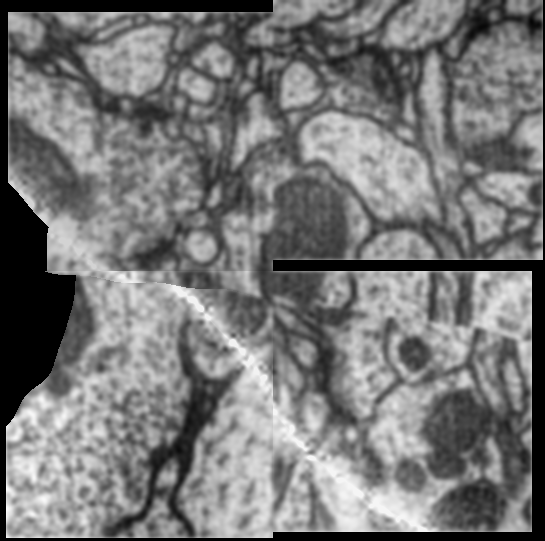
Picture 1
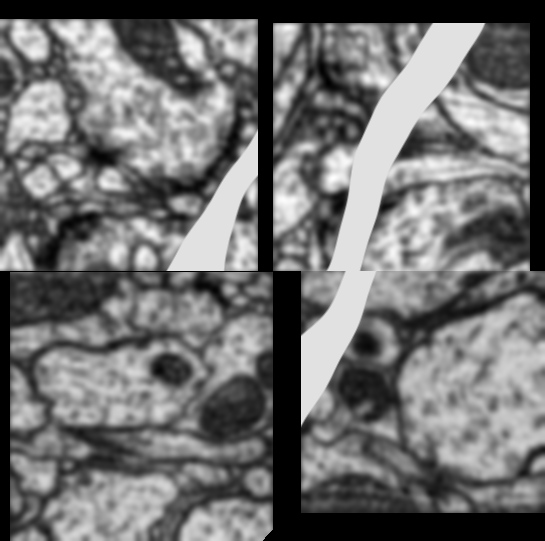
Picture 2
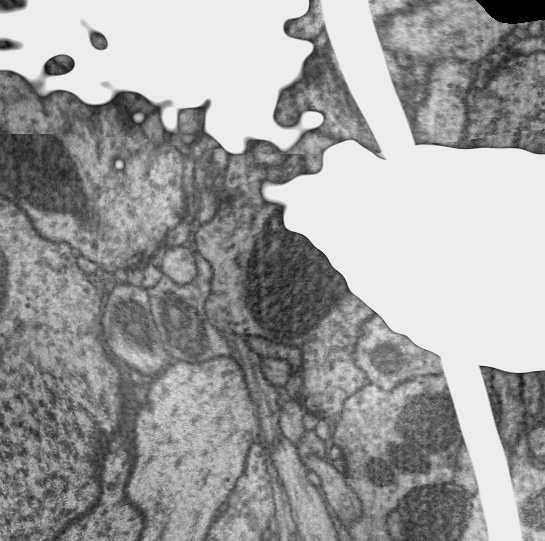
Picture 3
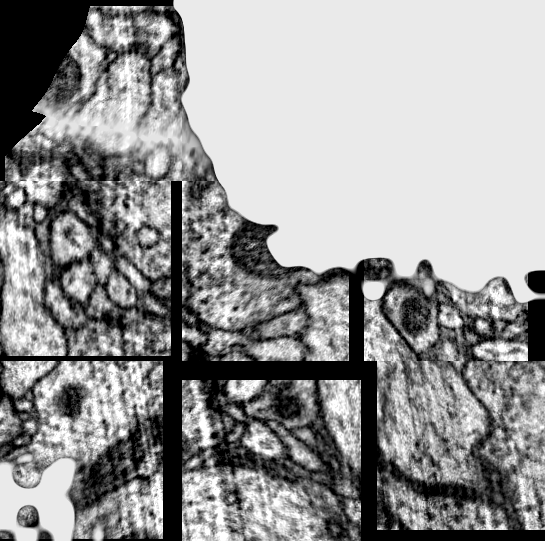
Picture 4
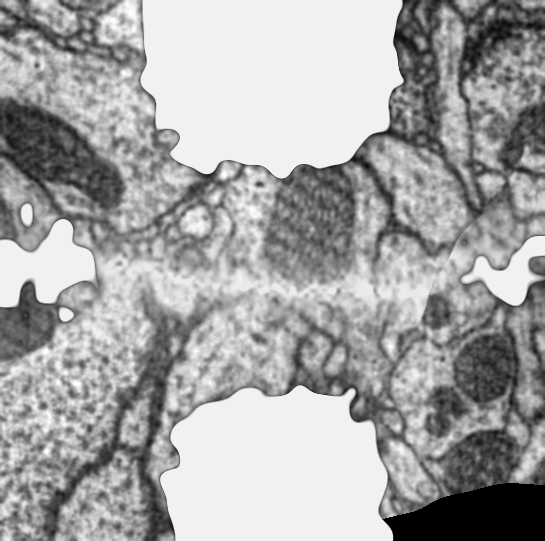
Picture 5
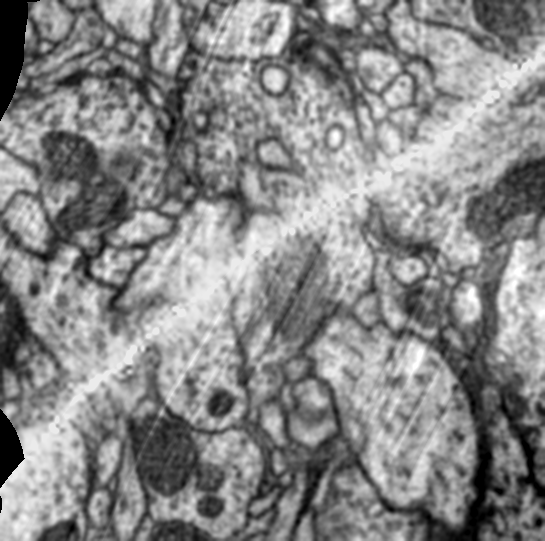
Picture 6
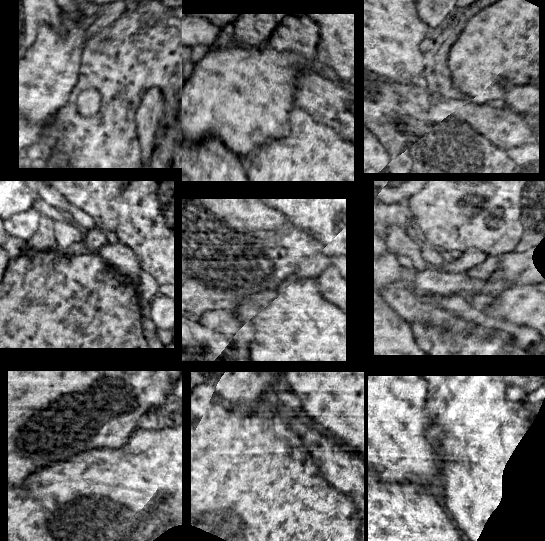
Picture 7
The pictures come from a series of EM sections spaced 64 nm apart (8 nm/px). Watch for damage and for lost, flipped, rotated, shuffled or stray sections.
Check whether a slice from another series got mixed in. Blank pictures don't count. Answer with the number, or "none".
none

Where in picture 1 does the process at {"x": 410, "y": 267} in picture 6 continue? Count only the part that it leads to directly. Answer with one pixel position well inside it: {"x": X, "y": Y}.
{"x": 202, "y": 245}

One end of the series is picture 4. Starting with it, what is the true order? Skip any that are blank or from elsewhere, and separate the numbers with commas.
4, 6, 7, 5, 2, 3, 1

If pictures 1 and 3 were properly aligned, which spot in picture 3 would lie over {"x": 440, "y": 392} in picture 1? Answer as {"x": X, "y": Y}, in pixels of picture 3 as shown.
{"x": 416, "y": 394}

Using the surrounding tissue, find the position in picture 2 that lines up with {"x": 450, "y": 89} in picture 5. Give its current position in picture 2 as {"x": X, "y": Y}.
{"x": 424, "y": 170}

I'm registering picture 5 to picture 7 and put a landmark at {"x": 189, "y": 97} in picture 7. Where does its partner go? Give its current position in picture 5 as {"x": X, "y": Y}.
{"x": 404, "y": 154}

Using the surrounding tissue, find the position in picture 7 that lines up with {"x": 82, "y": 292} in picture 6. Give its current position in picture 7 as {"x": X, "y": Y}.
{"x": 339, "y": 30}

